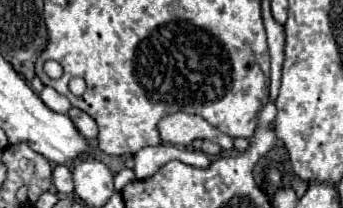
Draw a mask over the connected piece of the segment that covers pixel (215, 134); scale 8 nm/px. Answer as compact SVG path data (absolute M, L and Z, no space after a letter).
M171 114L159 122L159 134L163 142L175 146L187 146L193 140L207 138L217 142L223 150L233 150L233 138L211 126L203 116L197 114Z

